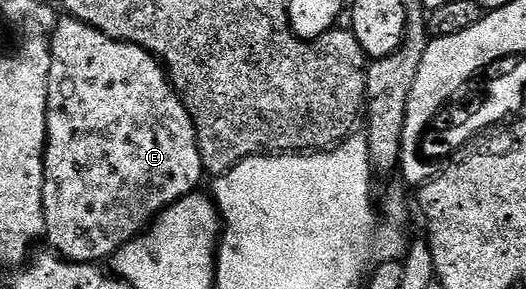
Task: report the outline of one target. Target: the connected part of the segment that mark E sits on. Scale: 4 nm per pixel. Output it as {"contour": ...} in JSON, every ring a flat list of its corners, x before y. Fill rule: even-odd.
{"contour":[[71,16,61,17,51,36,52,66,48,78,48,126,46,127,46,165,44,166,44,222,45,239,50,240,49,247,66,260,75,260,78,264,102,262,113,257,131,238,137,236,153,221,158,213,169,204,174,204,199,187,204,177,202,155,198,149,198,135,194,129,194,120,188,114,186,103,170,83,170,77,157,56,140,46,126,40,114,40,88,23]]}

